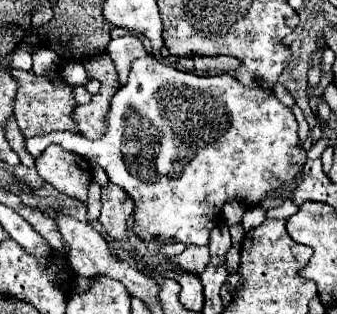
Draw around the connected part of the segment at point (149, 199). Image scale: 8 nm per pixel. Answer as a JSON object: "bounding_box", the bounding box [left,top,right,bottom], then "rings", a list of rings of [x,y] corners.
{"bounding_box":[26,55,304,247],"rings":[[[152,55],[132,61],[128,83],[112,99],[102,139],[92,141],[80,133],[62,131],[27,138],[26,148],[36,158],[50,143],[58,143],[66,151],[98,163],[110,181],[128,193],[134,201],[132,233],[144,243],[174,239],[184,245],[206,247],[224,203],[236,201],[248,207],[272,195],[288,197],[296,191],[296,179],[304,163],[304,151],[298,145],[298,123],[292,111],[280,105],[272,91],[246,87],[228,73],[212,77],[184,73],[160,63]]]}

